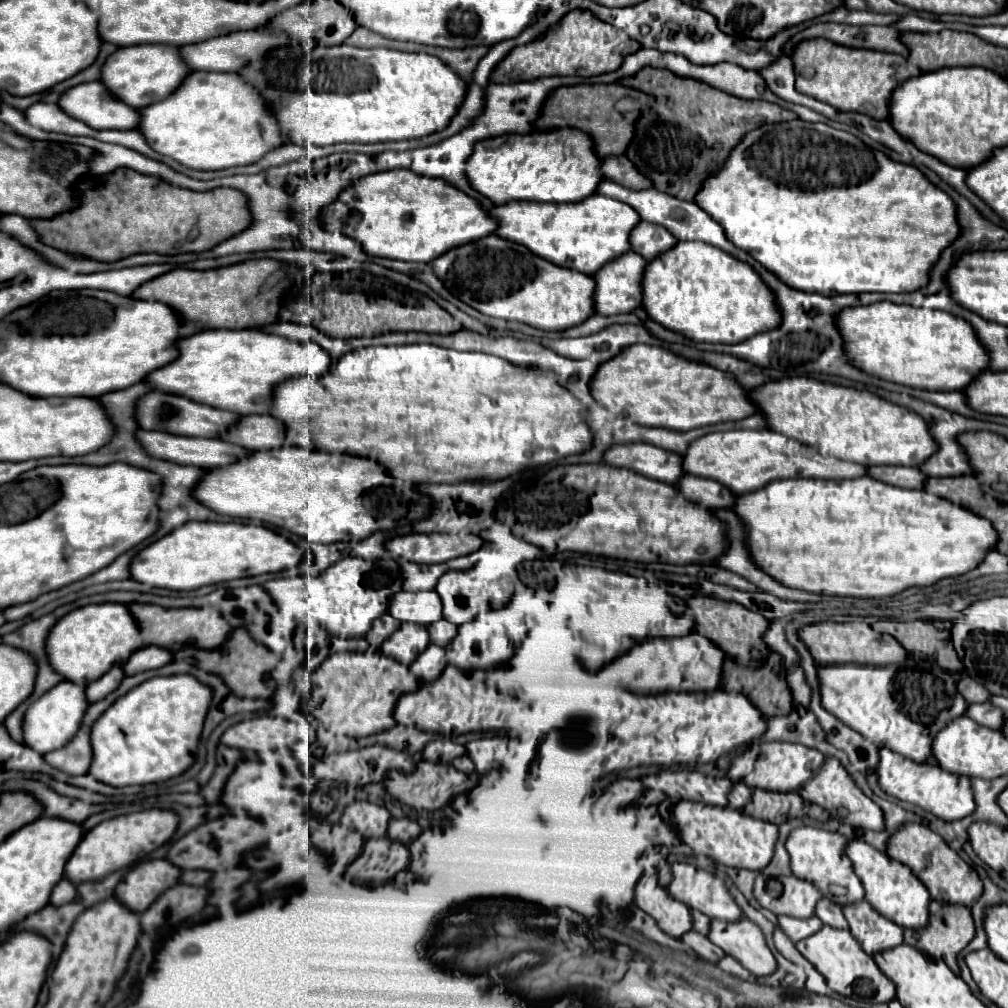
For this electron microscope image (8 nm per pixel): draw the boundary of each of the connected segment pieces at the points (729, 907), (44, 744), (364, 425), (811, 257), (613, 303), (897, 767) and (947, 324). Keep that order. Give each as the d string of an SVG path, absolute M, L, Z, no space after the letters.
M674 864L672 866L670 894L692 910L706 914L708 918L718 918L726 922L738 922L744 914L730 896L726 884L714 874L696 868L694 864Z
M64 680L52 690L48 690L40 700L36 700L24 716L24 744L38 750L40 754L48 754L52 750L66 746L74 738L74 734L80 730L82 718L88 708L84 690L86 690L84 684L74 684Z
M434 344L354 350L322 378L282 382L276 388L272 414L286 422L286 430L298 446L376 458L394 478L414 484L502 480L532 466L532 460L534 466L542 466L570 454L582 454L590 450L594 438L582 402L560 386L548 370L522 368L492 354L458 352Z
M804 120L794 122L782 122L782 124L764 124L752 134L744 136L744 142L736 146L734 152L730 152L730 160L726 160L726 166L718 170L718 174L710 176L710 182L702 186L702 194L698 194L698 206L706 210L714 220L722 224L726 230L726 236L742 250L750 252L762 266L776 272L788 286L794 286L798 290L806 292L818 292L824 296L838 296L838 294L862 294L862 292L914 292L928 284L930 280L930 268L940 258L942 250L948 248L958 236L960 236L960 224L956 218L956 204L954 200L934 186L926 176L912 164L896 162L890 156L886 156L880 150L868 148L858 136L842 130L834 130L826 124L810 124Z
M636 252L606 264L596 278L596 312L626 314L642 306L642 280L648 260Z
M882 748L880 750L880 764L878 764L876 772L880 778L880 788L886 794L890 794L898 800L916 804L922 810L928 810L946 822L966 818L966 816L974 814L974 810L976 810L970 778L950 774L950 772L942 770L938 764L916 764L916 762L904 758L902 754L896 754L888 748Z
M876 302L870 306L842 310L838 316L838 328L844 336L846 352L856 368L896 384L922 390L962 390L984 370L990 370L990 352L978 340L972 324L948 312L934 312L906 304L900 306L892 302Z

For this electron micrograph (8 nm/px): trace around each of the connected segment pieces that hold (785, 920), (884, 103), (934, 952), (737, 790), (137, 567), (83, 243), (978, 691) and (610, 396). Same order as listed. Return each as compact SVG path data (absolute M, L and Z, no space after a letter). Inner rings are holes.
M778 916L780 928L784 930L784 934L796 944L804 938L808 938L810 934L816 934L824 924L820 924L820 918L808 918L808 920L798 920L798 918L790 918L790 916Z
M826 38L804 40L792 54L796 70L796 90L834 106L840 112L860 112L876 120L890 118L890 96L892 92L916 76L910 62L900 54L862 50L834 44Z
M938 904L936 910L932 908L932 912L930 912L930 926L926 930L904 930L904 942L908 946L914 946L916 950L922 950L924 954L928 954L936 960L944 960L956 974L960 974L956 958L970 944L974 934L976 934L974 920L972 920L972 914L966 906Z
M734 784L734 794L730 794L730 808L742 810L750 800L752 800L750 786L738 786L738 784Z
M190 522L172 530L168 536L150 544L132 560L132 578L150 586L168 588L168 590L196 590L206 584L218 584L244 576L258 576L266 572L280 572L292 566L298 566L304 560L304 550L292 544L282 534L276 534L270 528L256 524L240 524L240 522Z
M120 168L112 176L88 176L80 184L88 184L88 192L82 194L82 206L50 220L30 222L44 244L100 262L116 262L142 252L198 254L212 250L252 224L246 194L234 188L194 192L130 168ZM116 180L120 180L120 186L116 186Z
M970 676L958 680L958 692L966 698L968 704L982 704L990 700L990 692Z
M630 346L618 358L604 362L592 384L594 400L612 414L634 418L642 426L660 426L672 430L692 430L728 420L744 420L756 414L736 378L704 362L686 360L662 346Z

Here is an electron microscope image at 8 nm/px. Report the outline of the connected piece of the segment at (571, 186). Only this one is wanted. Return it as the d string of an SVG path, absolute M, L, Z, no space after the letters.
M576 128L534 130L530 134L506 134L482 140L474 146L474 154L466 162L470 184L502 206L512 200L530 202L582 202L598 192L604 180L602 158L594 150L594 140L588 132Z

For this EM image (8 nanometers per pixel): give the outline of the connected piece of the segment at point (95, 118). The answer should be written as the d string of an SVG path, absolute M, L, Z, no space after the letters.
M100 80L66 90L58 104L98 130L128 130L140 124L140 110L116 100Z

